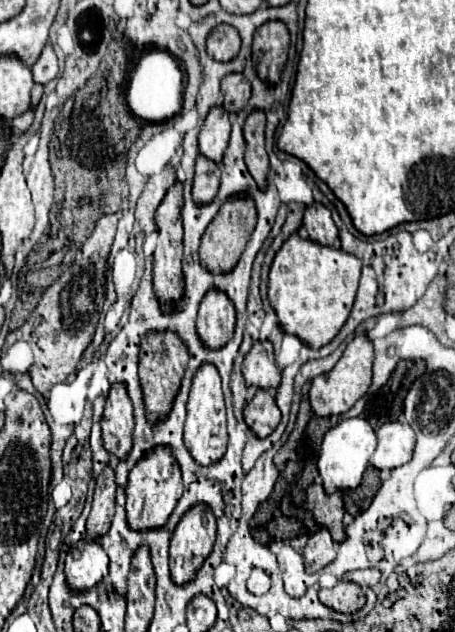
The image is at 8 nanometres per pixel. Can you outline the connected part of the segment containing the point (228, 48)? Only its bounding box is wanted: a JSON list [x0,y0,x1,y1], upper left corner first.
[208,24,240,62]

